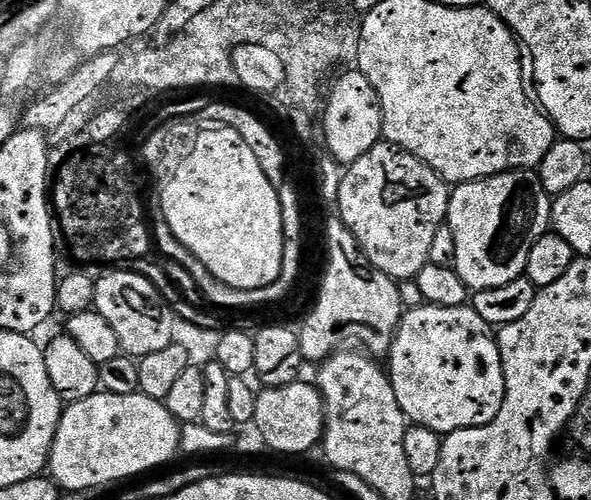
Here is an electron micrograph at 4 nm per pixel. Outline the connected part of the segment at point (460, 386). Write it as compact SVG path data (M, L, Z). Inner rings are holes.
M424 303L405 312L390 346L390 376L394 395L411 424L430 427L430 431L447 435L454 431L482 427L495 419L504 402L504 368L500 362L497 338L488 333L491 333L490 326L468 305L438 307Z

